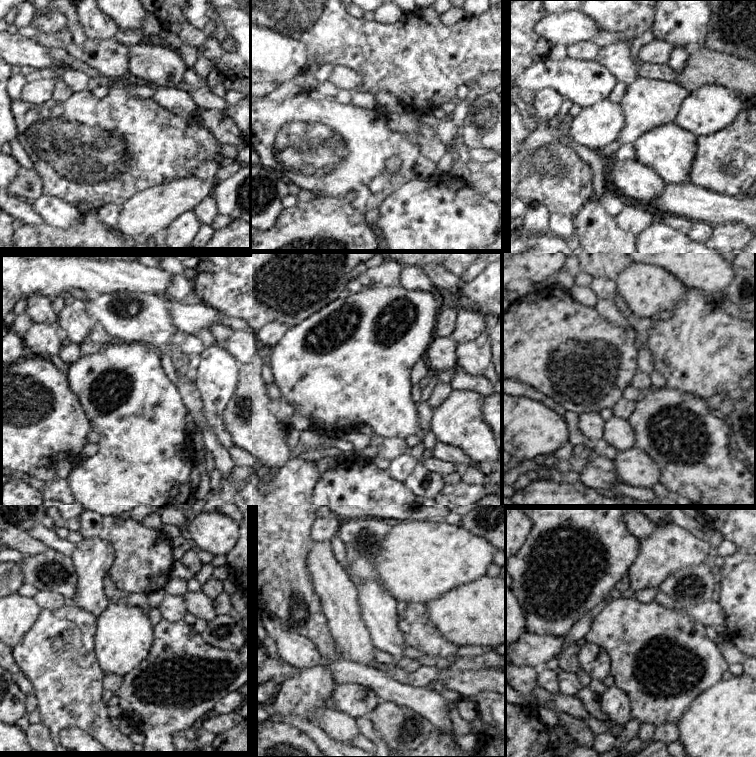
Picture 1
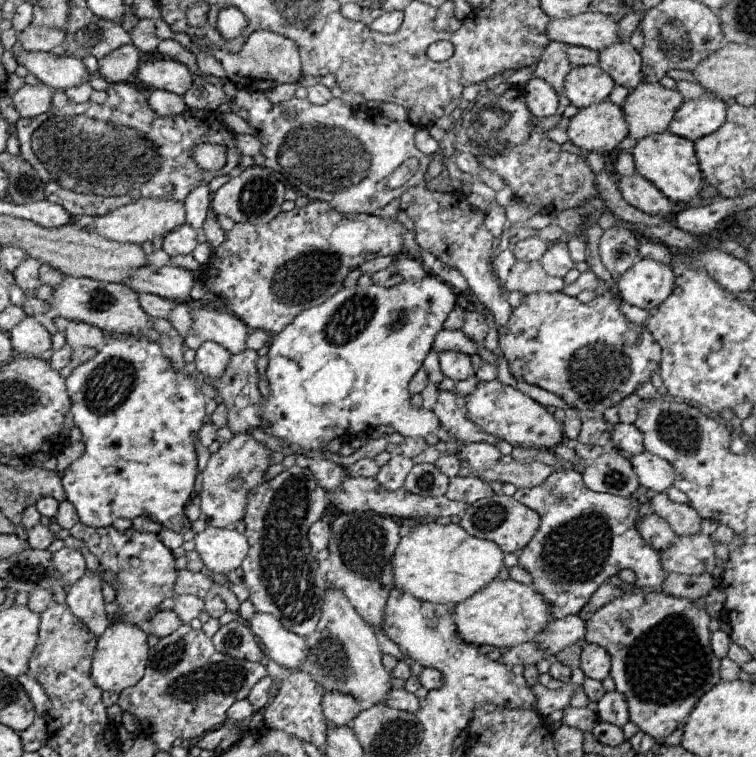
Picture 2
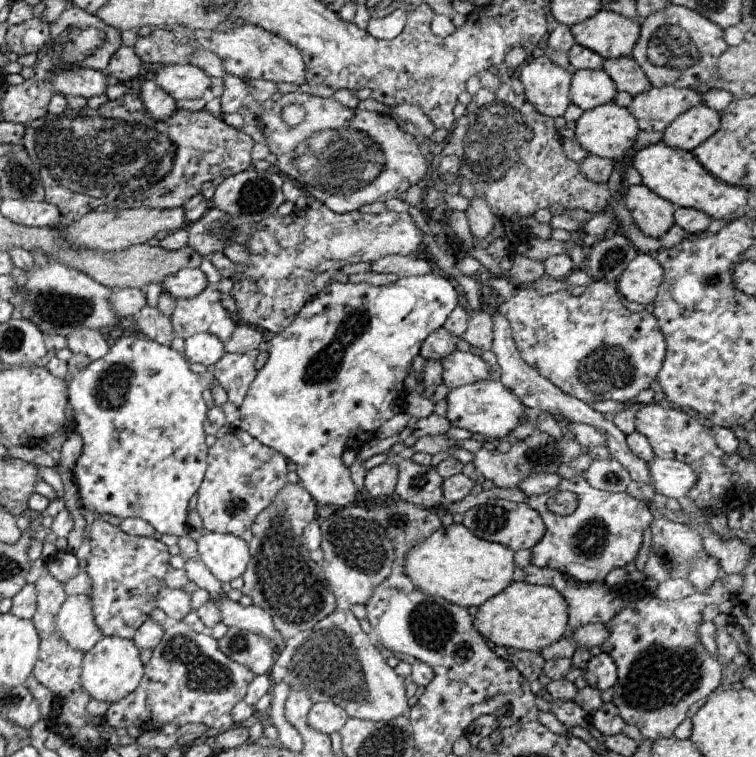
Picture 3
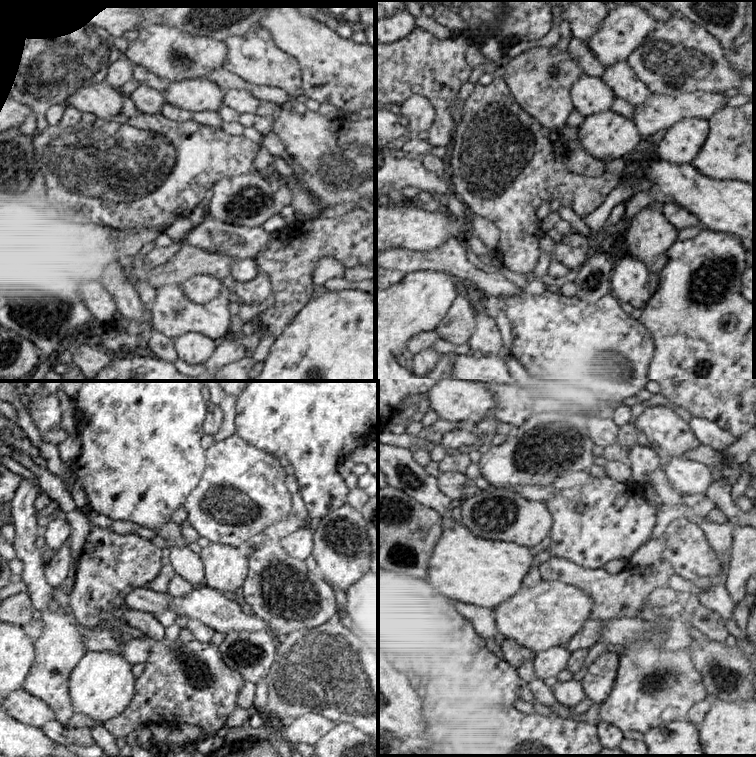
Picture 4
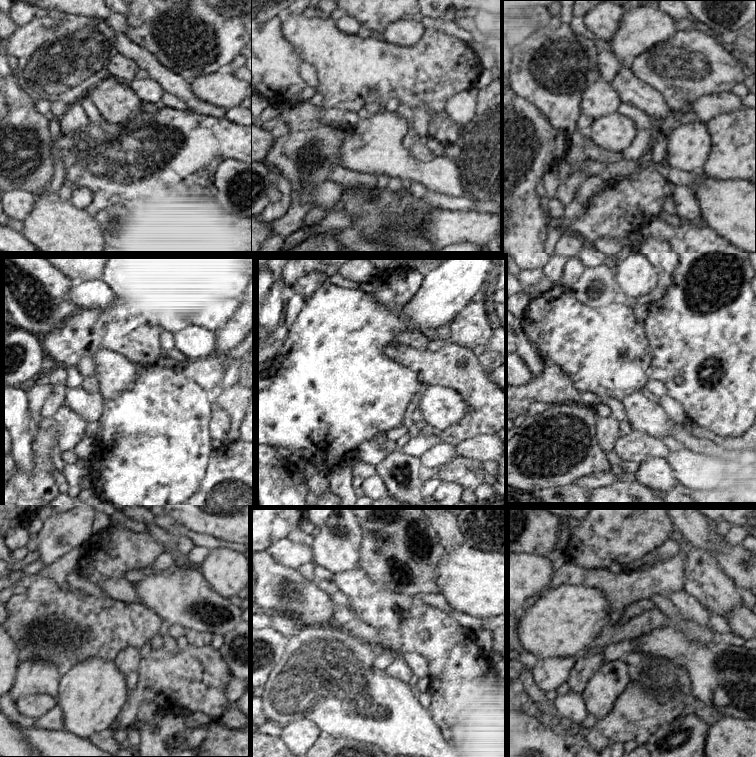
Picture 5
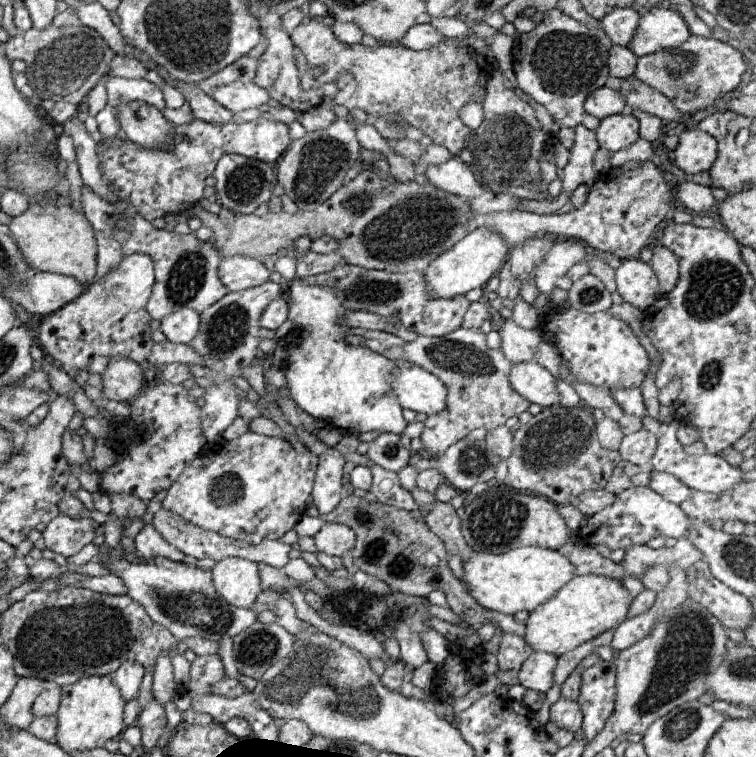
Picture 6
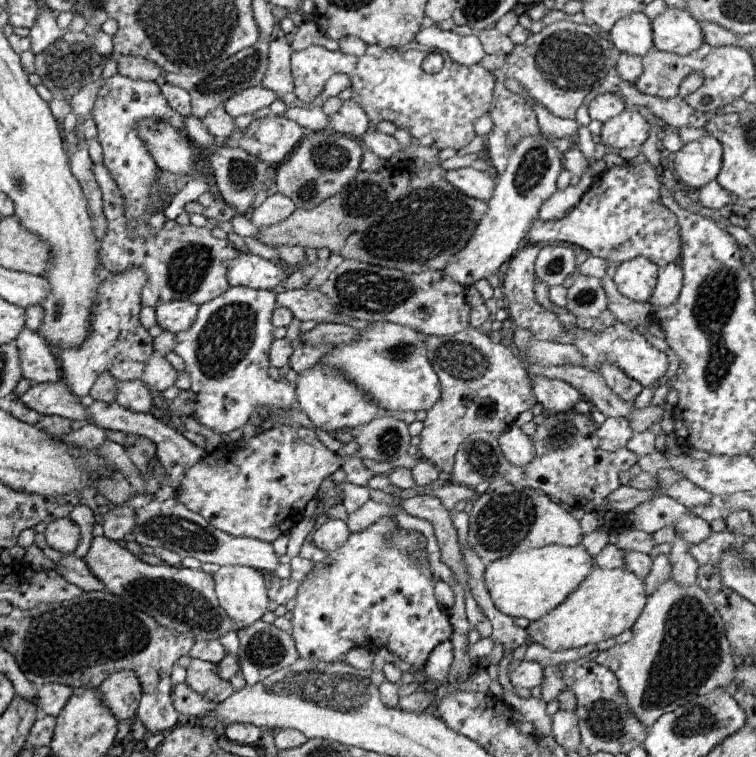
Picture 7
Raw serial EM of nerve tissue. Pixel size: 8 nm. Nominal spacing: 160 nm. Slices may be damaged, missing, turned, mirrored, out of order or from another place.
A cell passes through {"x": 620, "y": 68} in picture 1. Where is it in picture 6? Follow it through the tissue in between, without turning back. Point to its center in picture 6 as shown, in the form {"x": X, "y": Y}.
{"x": 638, "y": 96}

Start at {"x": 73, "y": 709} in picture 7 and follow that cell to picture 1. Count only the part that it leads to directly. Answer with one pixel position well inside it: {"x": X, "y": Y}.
{"x": 124, "y": 636}

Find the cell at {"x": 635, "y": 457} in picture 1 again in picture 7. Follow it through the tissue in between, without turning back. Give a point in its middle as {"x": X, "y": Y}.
{"x": 720, "y": 475}

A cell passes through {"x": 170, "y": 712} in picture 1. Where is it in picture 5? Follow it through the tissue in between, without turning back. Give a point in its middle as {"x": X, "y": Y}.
{"x": 195, "y": 680}

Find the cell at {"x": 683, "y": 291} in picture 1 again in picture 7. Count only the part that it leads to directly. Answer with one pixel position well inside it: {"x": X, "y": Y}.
{"x": 636, "y": 279}

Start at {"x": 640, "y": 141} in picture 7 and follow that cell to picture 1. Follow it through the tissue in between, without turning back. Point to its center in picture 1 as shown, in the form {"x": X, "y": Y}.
{"x": 596, "y": 125}

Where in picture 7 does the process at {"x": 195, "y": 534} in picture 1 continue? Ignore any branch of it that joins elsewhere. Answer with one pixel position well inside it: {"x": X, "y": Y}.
{"x": 242, "y": 593}

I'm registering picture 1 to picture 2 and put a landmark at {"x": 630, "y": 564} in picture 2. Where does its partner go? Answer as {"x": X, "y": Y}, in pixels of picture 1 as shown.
{"x": 632, "y": 569}

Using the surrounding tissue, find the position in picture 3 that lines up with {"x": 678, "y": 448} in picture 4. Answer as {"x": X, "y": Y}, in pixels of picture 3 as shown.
{"x": 677, "y": 451}

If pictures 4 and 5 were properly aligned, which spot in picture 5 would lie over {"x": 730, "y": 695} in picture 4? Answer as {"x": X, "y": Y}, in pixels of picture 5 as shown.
{"x": 734, "y": 703}

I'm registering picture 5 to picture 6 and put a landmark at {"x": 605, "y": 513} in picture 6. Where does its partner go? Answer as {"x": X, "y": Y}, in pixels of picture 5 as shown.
{"x": 610, "y": 518}

